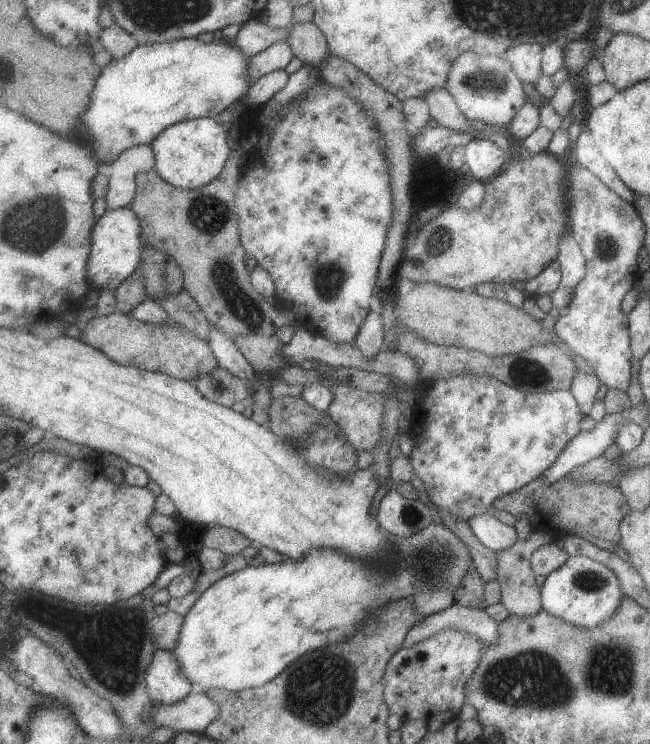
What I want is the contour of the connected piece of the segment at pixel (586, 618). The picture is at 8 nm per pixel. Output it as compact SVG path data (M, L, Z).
M581 555L567 558L545 578L542 586L543 612L579 628L595 628L603 620L611 618L619 608L621 596L617 576L602 563Z

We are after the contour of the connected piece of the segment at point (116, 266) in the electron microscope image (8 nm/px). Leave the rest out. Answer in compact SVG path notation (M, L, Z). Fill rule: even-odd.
M131 207L108 209L96 222L91 240L93 241L91 258L89 258L91 284L99 292L102 290L116 292L119 286L140 268L143 261L143 248L146 246L139 216Z

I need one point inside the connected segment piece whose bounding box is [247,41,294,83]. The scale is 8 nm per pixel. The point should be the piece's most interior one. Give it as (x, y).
(276, 57)

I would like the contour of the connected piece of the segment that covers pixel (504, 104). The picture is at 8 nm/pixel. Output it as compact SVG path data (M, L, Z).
M469 51L453 62L447 91L469 120L502 130L510 126L519 110L528 102L523 83L505 56L483 56Z

